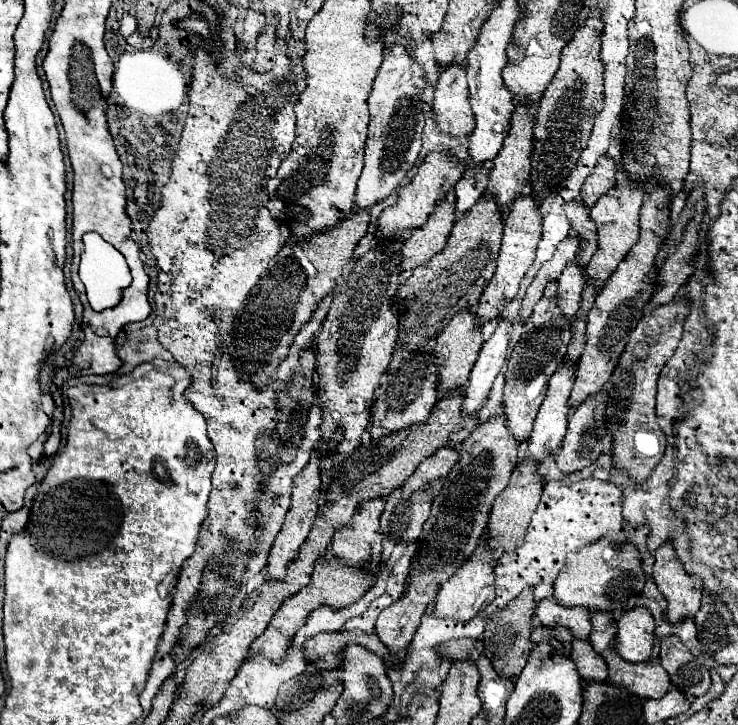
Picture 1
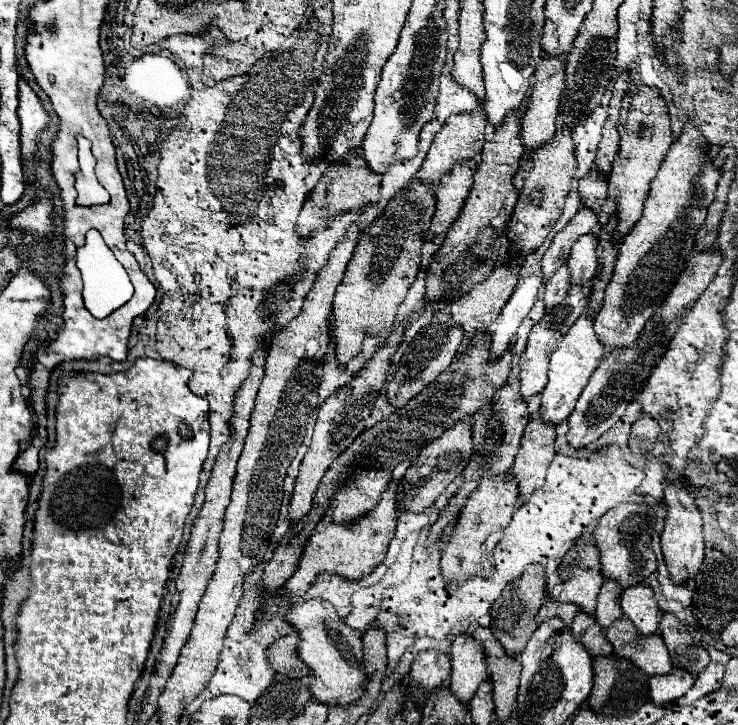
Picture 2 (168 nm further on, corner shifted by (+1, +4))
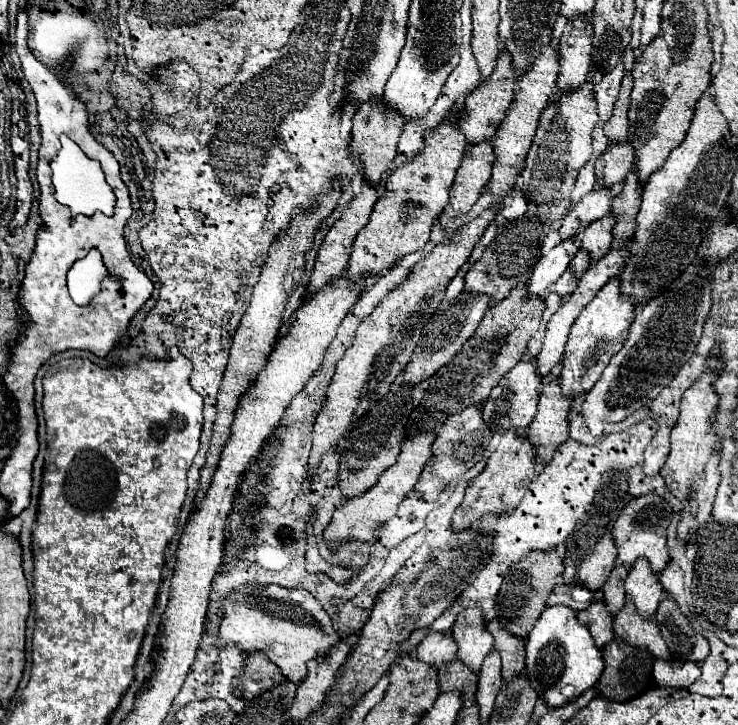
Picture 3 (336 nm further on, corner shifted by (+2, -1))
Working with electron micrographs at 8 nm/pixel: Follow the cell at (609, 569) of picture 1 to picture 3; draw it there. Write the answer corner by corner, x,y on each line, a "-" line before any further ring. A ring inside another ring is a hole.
642,495
638,499
632,499
622,513
618,515
614,527
612,527
612,537
618,549
618,559
626,565
632,567
634,561
640,557
650,563
650,569
654,573
660,573
668,565
668,549
666,549
666,527
668,519
672,519
672,505
660,499
658,495

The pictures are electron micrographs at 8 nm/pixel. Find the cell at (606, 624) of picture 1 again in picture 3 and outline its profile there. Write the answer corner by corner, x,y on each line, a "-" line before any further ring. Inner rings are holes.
616,561
608,581
602,587
604,605
606,605
608,613
612,613
612,615
616,615
626,603
626,593
624,593
624,579
626,579
626,575
628,575
628,569
620,561

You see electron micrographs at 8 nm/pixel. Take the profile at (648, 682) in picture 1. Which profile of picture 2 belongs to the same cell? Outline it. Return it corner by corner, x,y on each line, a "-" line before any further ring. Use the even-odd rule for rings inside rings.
627,616
615,620
605,634
615,648
615,654
631,660
643,672
659,676
671,672
671,658
659,634
639,636
639,632
635,632
635,626
631,624
631,620
627,620

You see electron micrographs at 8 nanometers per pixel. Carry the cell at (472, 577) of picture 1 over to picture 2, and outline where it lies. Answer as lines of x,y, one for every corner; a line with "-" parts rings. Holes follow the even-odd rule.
511,474
483,476
477,490
471,492
471,496
467,498
459,514
459,520
453,528
453,534
447,542
447,548
443,550
441,572
449,582
465,582
475,574
487,576
491,572
491,554
493,554
491,550
503,536
503,530
509,524
517,502
519,502
519,490

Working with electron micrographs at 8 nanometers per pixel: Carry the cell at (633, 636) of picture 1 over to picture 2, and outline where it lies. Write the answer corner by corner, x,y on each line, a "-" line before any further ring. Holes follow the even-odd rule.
647,584
631,586
623,592
621,598
623,614
629,616
629,620
635,624
635,628
647,636
655,634
661,620
661,610
657,606
657,598
653,594
653,588

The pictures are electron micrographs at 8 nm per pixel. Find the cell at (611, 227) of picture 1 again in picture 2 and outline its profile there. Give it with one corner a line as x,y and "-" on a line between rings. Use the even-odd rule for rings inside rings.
639,84
633,88
633,92
627,92
621,102
617,130
621,134
621,150
615,156
613,170
609,176
609,196
617,198
619,226
615,230
615,240
621,240
639,220
643,202
647,200
649,182
657,176
667,150
673,144
673,122
669,116
669,102
663,98
661,90

